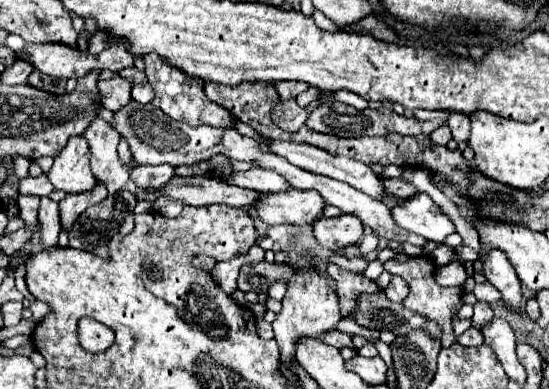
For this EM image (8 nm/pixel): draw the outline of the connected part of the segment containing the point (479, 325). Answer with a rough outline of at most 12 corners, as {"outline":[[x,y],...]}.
{"outline":[[488,303],[474,305],[472,327],[484,329],[494,319]]}

